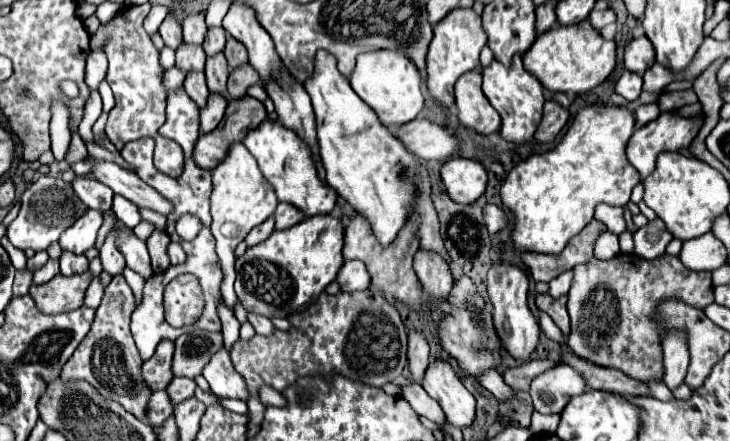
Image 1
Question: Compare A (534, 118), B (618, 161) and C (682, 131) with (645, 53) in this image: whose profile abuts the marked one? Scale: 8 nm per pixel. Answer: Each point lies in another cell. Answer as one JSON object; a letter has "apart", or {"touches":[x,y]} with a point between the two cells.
{"A":"apart","B":"apart","C":"apart"}

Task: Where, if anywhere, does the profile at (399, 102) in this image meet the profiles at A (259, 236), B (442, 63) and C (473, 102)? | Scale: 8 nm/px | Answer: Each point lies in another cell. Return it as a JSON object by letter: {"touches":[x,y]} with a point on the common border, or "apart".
{"A":"apart","B":{"touches":[424,87]},"C":"apart"}

